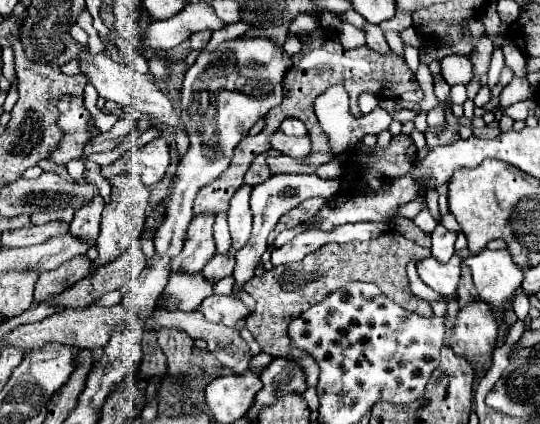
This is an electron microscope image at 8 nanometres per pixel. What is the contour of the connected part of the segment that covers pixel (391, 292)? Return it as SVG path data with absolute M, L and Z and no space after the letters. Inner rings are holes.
M388 231L388 233L384 233L372 241L352 241L352 243L344 243L344 245L328 243L322 249L306 255L298 263L278 265L272 271L266 271L262 277L252 277L250 281L246 281L244 291L248 295L252 295L256 301L254 313L246 319L246 327L256 337L262 351L270 353L272 357L284 357L288 361L298 363L306 371L308 387L316 387L318 385L318 363L310 357L310 353L298 349L290 341L290 337L286 333L288 323L294 317L302 315L306 309L310 309L310 305L322 301L326 295L342 289L350 281L374 283L396 305L402 305L404 309L418 313L422 317L432 317L430 303L412 295L410 283L406 277L408 261L410 259L422 261L426 257L430 257L428 249L416 245L414 241L402 237L396 231Z

